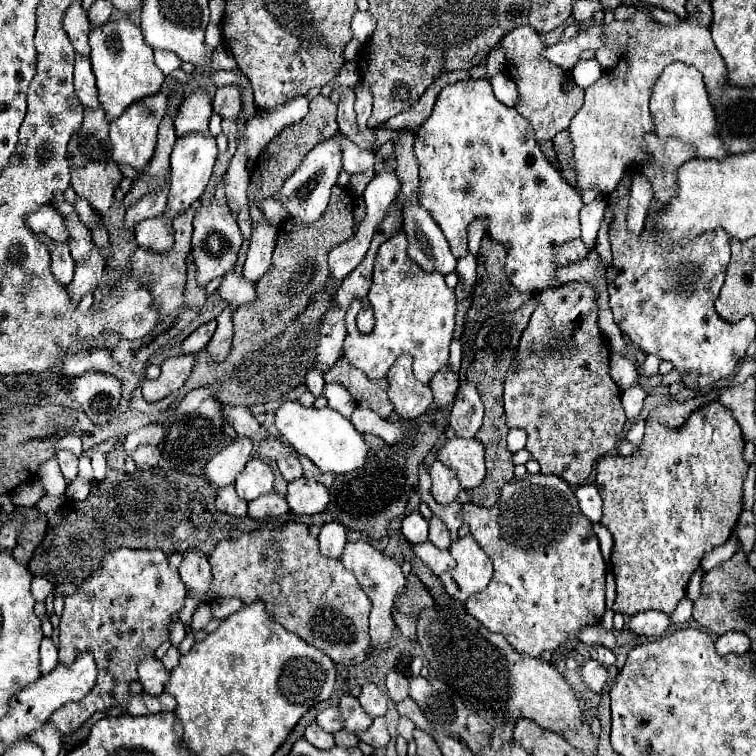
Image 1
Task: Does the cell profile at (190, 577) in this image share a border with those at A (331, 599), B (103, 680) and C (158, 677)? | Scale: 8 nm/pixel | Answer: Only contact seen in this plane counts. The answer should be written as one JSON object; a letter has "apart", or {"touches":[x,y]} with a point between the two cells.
{"A":{"touches":[212,579]},"B":{"touches":[182,581]},"C":"apart"}

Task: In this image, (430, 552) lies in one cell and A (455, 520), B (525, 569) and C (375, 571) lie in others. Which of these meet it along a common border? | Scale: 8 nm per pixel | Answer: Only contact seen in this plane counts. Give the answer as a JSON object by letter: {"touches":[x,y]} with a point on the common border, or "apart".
{"A":"apart","B":"apart","C":"apart"}

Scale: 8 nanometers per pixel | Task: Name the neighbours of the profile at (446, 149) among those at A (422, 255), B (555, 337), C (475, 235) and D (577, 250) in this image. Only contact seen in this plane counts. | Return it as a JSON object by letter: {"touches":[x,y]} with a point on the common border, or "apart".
{"A":{"touches":[439,228]},"B":{"touches":[542,289]},"C":{"touches":[467,230]},"D":{"touches":[560,246]}}

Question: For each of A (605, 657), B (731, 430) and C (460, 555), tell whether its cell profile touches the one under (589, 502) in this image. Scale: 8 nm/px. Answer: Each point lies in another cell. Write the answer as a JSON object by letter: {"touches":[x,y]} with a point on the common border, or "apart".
{"A":"apart","B":{"touches":[601,501]},"C":"apart"}

